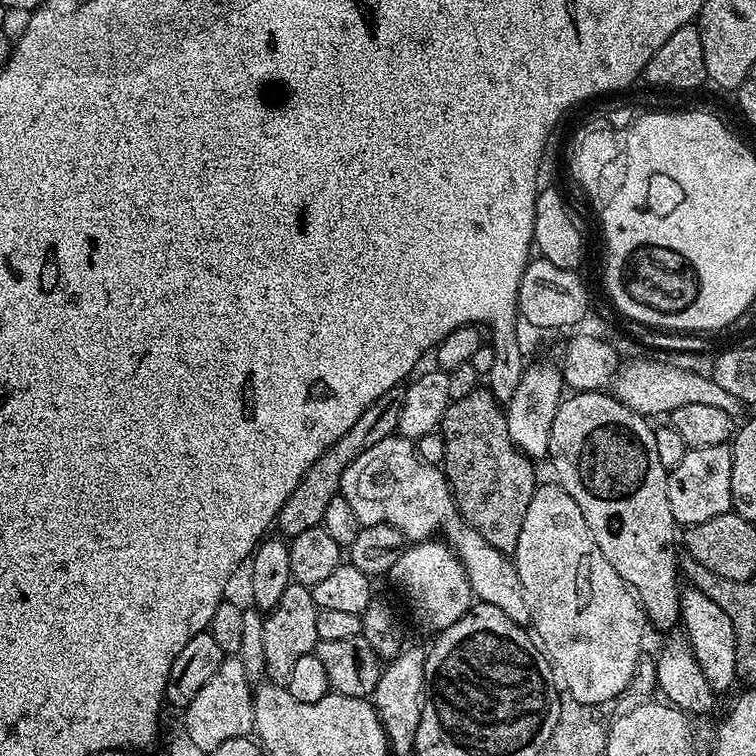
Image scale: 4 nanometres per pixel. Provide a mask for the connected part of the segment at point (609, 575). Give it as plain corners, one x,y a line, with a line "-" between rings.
555,482
549,484
541,483
537,487
534,498
530,498
530,506
526,506
526,518
522,518
522,530
518,534
518,546
514,553
514,563
518,570
518,578
522,578
522,590
528,603
528,609
532,615
531,627
534,631
535,639
542,649
543,655
547,656
559,683
563,685
566,692
582,704
601,704
608,706
615,696
620,696
632,684
632,675
636,672
636,663
640,660
640,643
644,640
644,628
646,629
646,617
643,608
640,607
639,600
636,599
635,592
629,588
625,580
606,562
606,557
602,550
598,550
598,542
590,534
590,526
586,526
586,518
582,518
582,510
578,510
578,502
566,494
566,490

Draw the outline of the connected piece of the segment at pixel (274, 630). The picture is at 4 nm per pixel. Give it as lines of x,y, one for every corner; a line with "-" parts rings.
290,582
286,590
282,590
282,598
278,598
275,608
264,616
262,630
264,648
266,650
265,677
273,684
287,685
293,667
298,658
316,651
318,638
318,609
312,590
305,584

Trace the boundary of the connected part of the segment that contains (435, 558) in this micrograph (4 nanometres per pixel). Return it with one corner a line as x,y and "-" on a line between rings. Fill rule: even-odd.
429,538
409,543
404,552
388,571
387,579
400,587
402,595
408,599
412,616
431,634
439,634
454,626
458,618
467,614
474,603
464,567
455,552
440,538

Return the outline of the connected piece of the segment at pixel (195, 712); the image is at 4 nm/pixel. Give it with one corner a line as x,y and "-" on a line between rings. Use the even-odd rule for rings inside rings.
225,655
210,682
206,682
206,686
202,686
202,690
198,690
187,708
183,709
182,729
190,736
194,745
207,754
230,738
249,735
253,731
253,691
254,685
246,678
246,669
243,668
239,655

